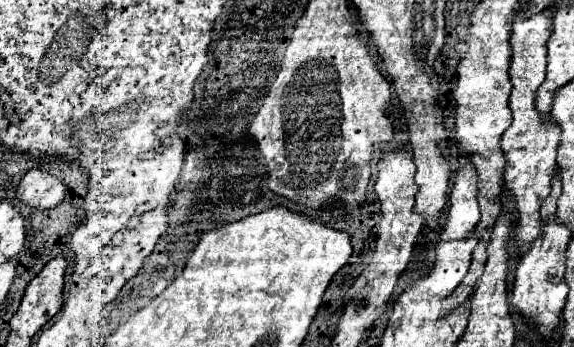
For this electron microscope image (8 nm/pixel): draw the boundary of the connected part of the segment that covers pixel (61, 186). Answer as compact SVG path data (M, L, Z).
M37 165L23 175L19 189L17 189L17 199L21 199L27 205L33 205L33 207L51 209L63 201L65 189L67 189L67 185L57 175L53 175L45 167Z

